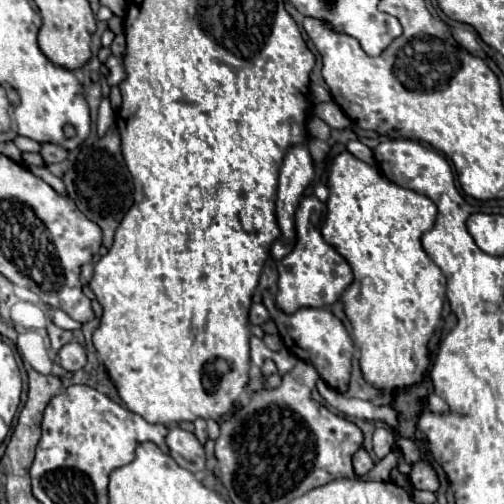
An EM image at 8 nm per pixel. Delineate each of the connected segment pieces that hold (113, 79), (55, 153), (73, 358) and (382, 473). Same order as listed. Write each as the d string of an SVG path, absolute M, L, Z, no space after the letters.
M109 55L109 59L105 61L105 65L107 69L109 69L107 83L109 83L109 85L119 85L119 83L125 79L123 59L121 59L121 57L115 57L115 55Z
M45 143L41 149L41 155L45 159L47 165L51 163L61 163L63 159L67 159L67 149L63 149L61 145L53 145L53 143Z
M71 341L71 343L67 343L67 345L63 345L63 347L59 349L57 361L59 361L59 365L61 365L63 369L67 369L67 371L79 371L79 369L85 367L87 357L85 357L83 347L81 347L79 343Z
M399 448L392 450L386 457L377 463L367 475L358 477L356 479L364 481L389 481L390 471L403 460L403 454Z

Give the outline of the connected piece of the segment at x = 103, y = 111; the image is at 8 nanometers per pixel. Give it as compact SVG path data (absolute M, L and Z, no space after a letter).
M107 97L101 99L101 105L99 105L99 119L97 119L97 133L99 135L105 135L105 131L113 125L113 109L111 109L111 103Z

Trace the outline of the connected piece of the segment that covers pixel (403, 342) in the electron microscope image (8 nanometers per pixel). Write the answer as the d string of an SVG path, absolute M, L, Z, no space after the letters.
M347 151L335 157L335 161L333 161L333 165L331 165L331 173L329 173L329 183L327 183L327 187L329 187L329 201L327 201L329 213L327 213L327 219L325 219L325 225L323 225L321 233L323 233L323 239L325 239L339 255L345 257L345 261L349 263L349 267L351 267L351 271L353 271L353 277L355 277L353 283L351 283L351 285L345 289L345 293L343 293L343 303L345 303L345 315L349 317L349 321L351 321L351 325L353 325L355 345L359 347L359 355L361 355L361 357L359 357L359 363L361 363L363 379L365 379L371 387L379 389L381 393L401 393L403 389L407 389L407 387L411 387L411 385L419 385L419 383L423 381L423 377L425 377L425 371L427 371L427 367L429 367L429 349L427 349L427 345L429 345L429 339L433 337L433 333L435 333L435 329L437 329L437 325L439 325L439 321L441 321L441 309L443 309L443 301L445 301L445 283L441 283L441 269L429 259L429 255L427 255L427 253L423 251L423 247L421 247L421 235L427 233L427 231L433 227L435 217L437 217L437 207L435 207L435 203L433 203L429 197L419 195L419 193L409 191L409 189L403 189L403 187L397 187L395 183L389 183L375 167L371 167L371 165L367 165L367 163L361 163L359 159L355 159L355 157L349 155Z

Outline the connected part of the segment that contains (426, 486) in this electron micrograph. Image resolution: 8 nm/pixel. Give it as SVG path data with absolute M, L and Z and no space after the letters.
M429 461L417 463L417 467L413 467L409 479L411 479L411 483L413 483L415 489L423 489L423 491L437 491L437 489L439 489L437 473L435 473L435 469L431 467Z

